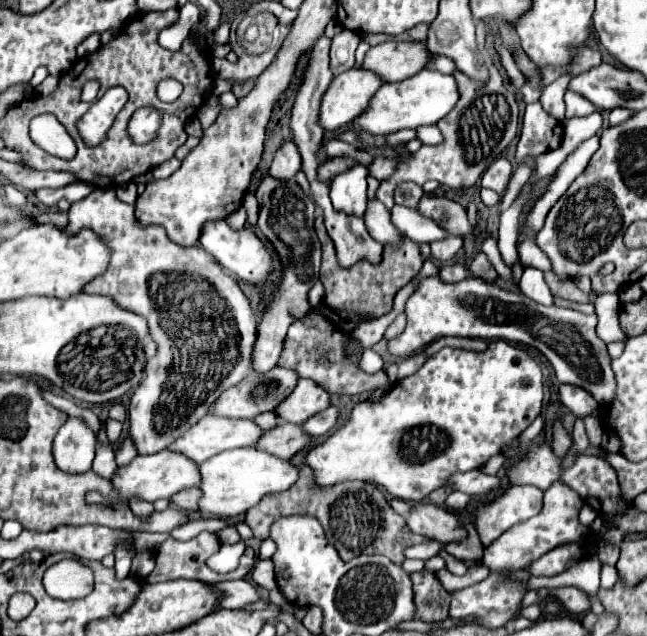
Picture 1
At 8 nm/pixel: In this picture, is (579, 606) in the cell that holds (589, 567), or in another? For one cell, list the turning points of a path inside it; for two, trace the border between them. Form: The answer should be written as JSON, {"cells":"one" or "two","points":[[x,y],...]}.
{"cells":"two","points":[[551,592],[555,588],[560,587],[578,588],[579,590],[581,590],[581,592],[584,592],[586,594],[586,597],[589,597],[590,611]]}

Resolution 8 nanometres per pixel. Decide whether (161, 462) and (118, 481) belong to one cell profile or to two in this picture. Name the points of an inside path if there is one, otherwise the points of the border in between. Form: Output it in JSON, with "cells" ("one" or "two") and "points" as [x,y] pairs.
{"cells":"one","points":[[140,477]]}

